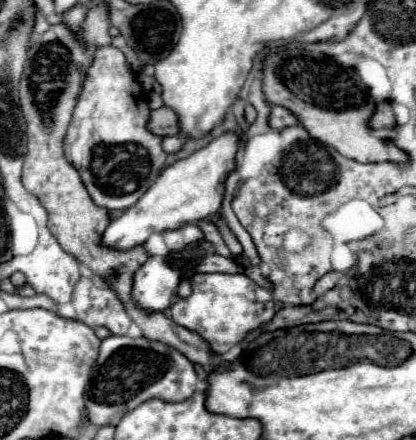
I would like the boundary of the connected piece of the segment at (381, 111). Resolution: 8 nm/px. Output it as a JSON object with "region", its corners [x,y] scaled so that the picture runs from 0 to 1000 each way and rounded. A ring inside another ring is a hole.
{"region":[[[933,230],[904,239],[904,257],[889,270],[889,289],[909,307],[928,307],[928,293],[947,293],[952,289],[952,261],[947,261],[942,239]]]}

